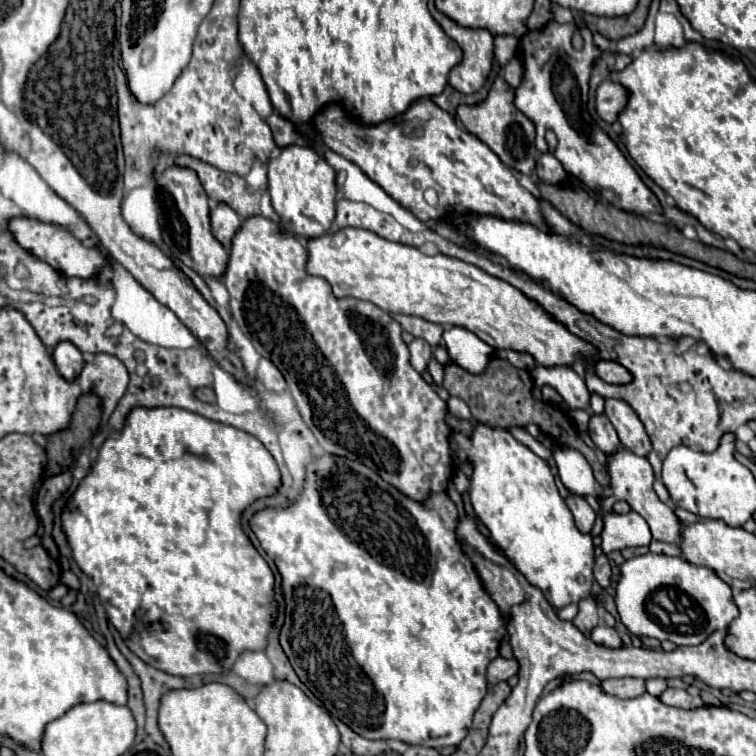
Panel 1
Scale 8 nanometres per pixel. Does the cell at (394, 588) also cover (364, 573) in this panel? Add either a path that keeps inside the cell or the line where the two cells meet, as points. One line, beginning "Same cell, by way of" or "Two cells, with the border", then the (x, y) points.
Same cell, by way of (380, 572), (374, 581), (365, 575)

